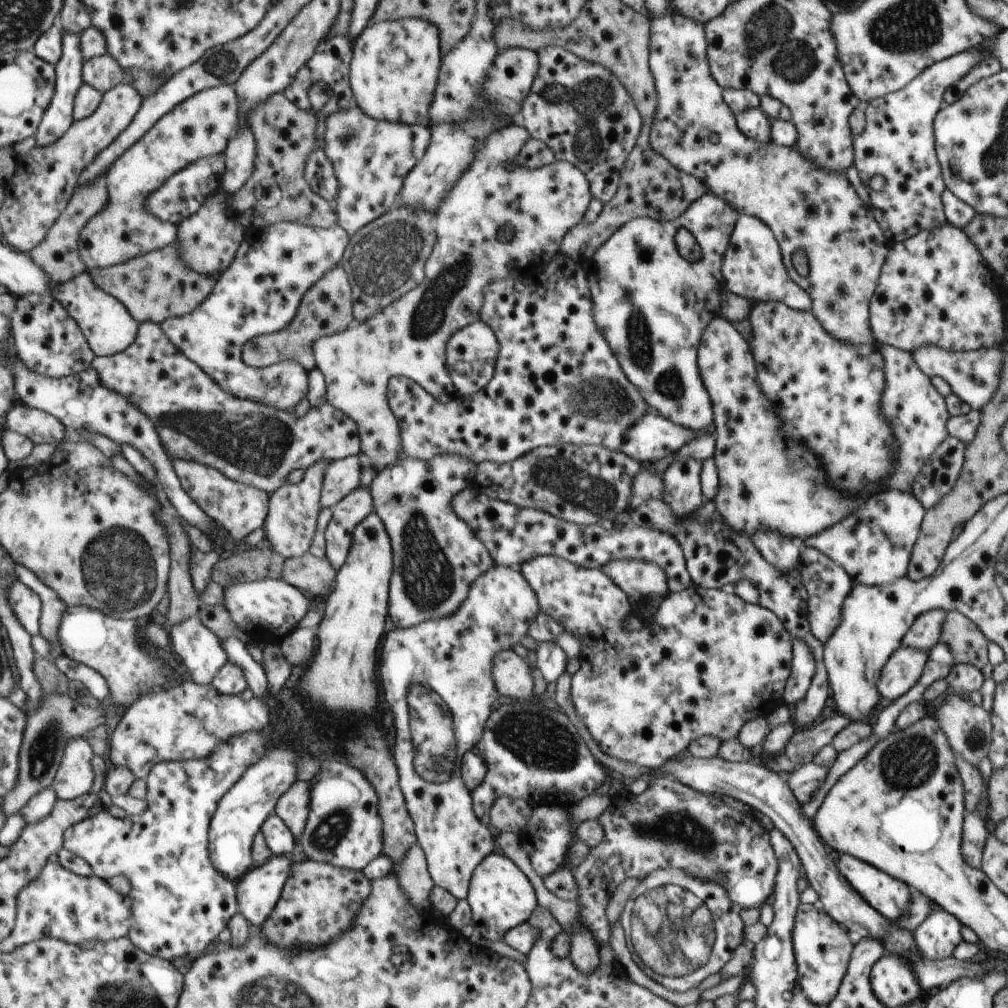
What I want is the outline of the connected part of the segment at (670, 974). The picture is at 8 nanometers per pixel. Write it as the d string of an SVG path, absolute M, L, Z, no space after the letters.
M660 868L650 872L629 896L620 918L633 961L649 978L676 992L699 987L706 978L727 966L742 945L742 919L740 906L731 900L722 884L691 876L680 868Z

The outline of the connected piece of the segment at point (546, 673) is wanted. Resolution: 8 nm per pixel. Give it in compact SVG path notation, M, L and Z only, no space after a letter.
M556 642L540 643L536 654L536 669L546 682L556 682L567 668L568 656Z

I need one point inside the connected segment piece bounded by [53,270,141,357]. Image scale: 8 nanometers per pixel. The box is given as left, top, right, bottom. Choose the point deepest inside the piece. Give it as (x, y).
(108, 323)

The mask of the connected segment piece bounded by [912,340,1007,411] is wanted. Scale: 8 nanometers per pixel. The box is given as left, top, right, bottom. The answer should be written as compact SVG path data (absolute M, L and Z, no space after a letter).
M1003 340L992 348L978 348L966 352L950 352L948 349L938 348L936 344L926 344L912 352L912 356L924 373L928 376L941 376L950 385L952 393L962 397L971 405L971 410L981 411L994 398L1000 386L1000 372L1002 372L1002 360L1006 356L1004 352L1006 343Z

